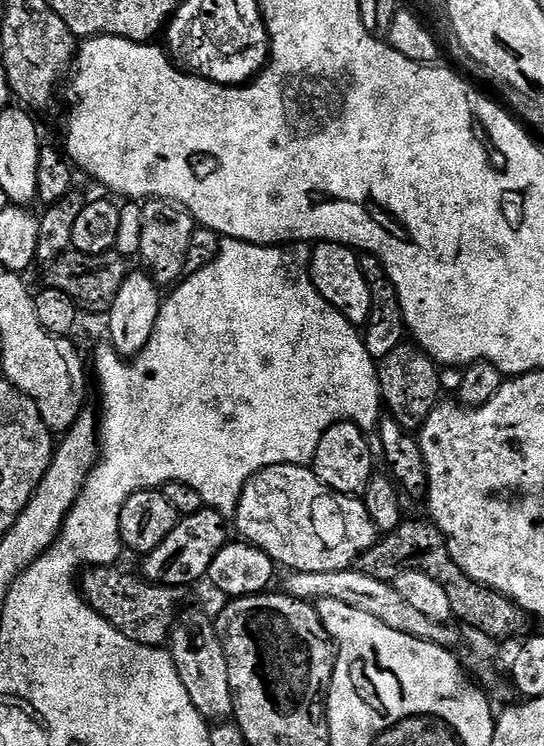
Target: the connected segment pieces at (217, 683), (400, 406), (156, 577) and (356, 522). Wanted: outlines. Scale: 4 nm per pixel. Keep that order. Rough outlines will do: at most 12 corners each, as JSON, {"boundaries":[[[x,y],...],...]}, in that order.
{"boundaries":[[[181,611],[172,661],[209,722],[232,716],[230,666],[216,625]],[[415,343],[378,364],[380,398],[420,429],[441,399],[440,373]],[[205,507],[143,557],[143,579],[203,581],[226,543],[226,518]],[[303,464],[254,474],[234,523],[292,572],[341,572],[378,539],[363,499]]]}

